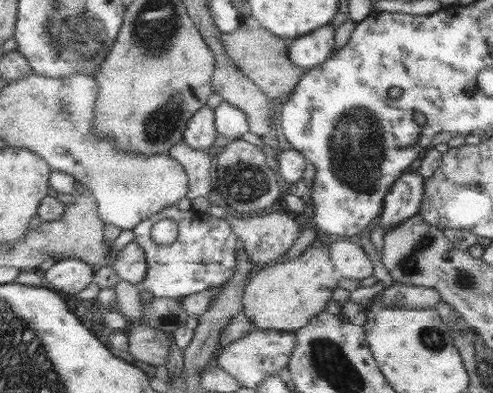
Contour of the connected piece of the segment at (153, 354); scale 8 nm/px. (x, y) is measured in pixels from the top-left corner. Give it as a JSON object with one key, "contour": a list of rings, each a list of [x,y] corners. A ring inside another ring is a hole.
{"contour":[[[140,324],[129,333],[129,353],[136,360],[150,366],[166,364],[169,361],[171,347],[173,347],[172,332],[165,332],[155,327]]]}

